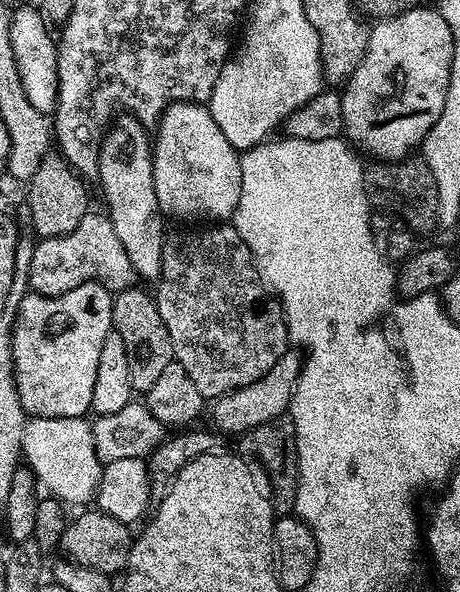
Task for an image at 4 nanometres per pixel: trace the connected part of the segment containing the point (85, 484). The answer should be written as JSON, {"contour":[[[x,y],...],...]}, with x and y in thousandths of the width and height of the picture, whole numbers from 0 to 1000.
{"contour":[[[67,703],[59,709],[57,720],[52,721],[52,748],[48,750],[48,769],[54,779],[54,784],[70,794],[76,802],[76,807],[93,828],[111,840],[124,840],[128,846],[141,850],[146,855],[152,853],[178,853],[170,856],[187,856],[187,853],[207,845],[213,818],[222,807],[222,789],[224,782],[217,774],[209,769],[209,755],[204,753],[204,728],[198,718],[198,713],[189,709],[187,704],[78,704]]]}

